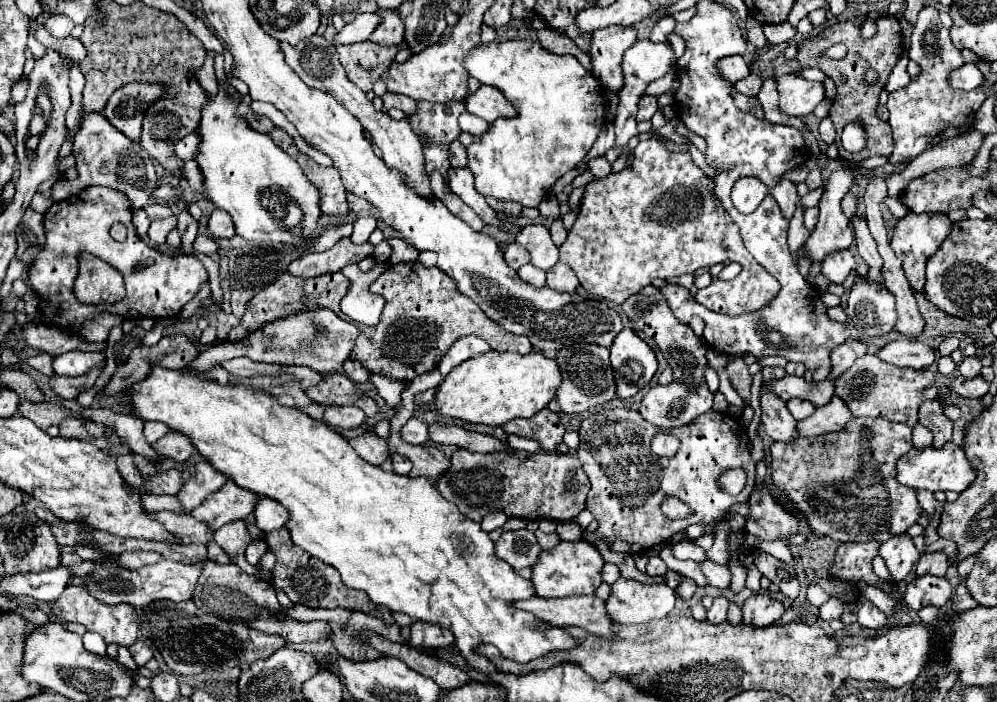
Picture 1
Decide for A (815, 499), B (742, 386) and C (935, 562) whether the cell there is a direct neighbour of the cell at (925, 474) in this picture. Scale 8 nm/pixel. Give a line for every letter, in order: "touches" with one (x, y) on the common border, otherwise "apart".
A: touches (896, 473)
B: apart
C: apart

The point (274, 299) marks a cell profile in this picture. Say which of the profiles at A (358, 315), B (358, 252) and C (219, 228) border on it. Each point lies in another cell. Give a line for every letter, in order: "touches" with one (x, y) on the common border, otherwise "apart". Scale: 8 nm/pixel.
A: touches (345, 294)
B: touches (311, 277)
C: apart

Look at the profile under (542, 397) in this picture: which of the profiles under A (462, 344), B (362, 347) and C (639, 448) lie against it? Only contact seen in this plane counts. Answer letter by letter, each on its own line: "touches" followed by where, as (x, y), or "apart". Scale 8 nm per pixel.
A: touches (464, 361)
B: touches (512, 351)
C: apart

